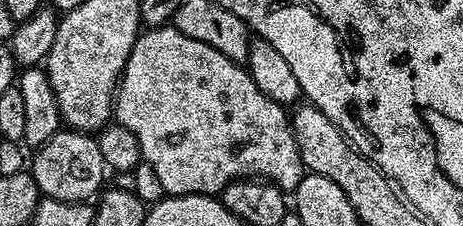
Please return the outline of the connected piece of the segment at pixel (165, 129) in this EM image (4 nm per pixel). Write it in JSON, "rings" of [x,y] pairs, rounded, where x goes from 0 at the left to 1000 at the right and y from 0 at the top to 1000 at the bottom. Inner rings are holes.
{"rings":[[[354,115],[320,124],[294,168],[253,394],[246,527],[296,611],[307,704],[330,743],[361,867],[464,867],[479,854],[486,819],[527,788],[557,788],[596,814],[613,850],[633,850],[648,819],[663,752],[654,739],[654,681],[639,646],[637,593],[629,571],[622,500],[616,496],[609,465],[590,451],[559,394],[555,363],[546,363],[540,314],[523,279],[499,270],[486,239],[477,239],[477,221],[460,221],[460,204],[425,168],[408,168],[408,150],[387,124]]]}

